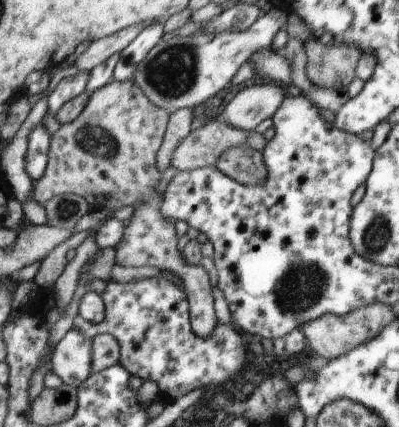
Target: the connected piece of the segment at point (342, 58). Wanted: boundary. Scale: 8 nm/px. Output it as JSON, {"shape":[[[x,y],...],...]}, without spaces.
{"shape":[[[310,35],[303,43],[305,51],[305,76],[317,88],[344,90],[353,80],[354,68],[361,55],[350,46],[325,46]]]}

